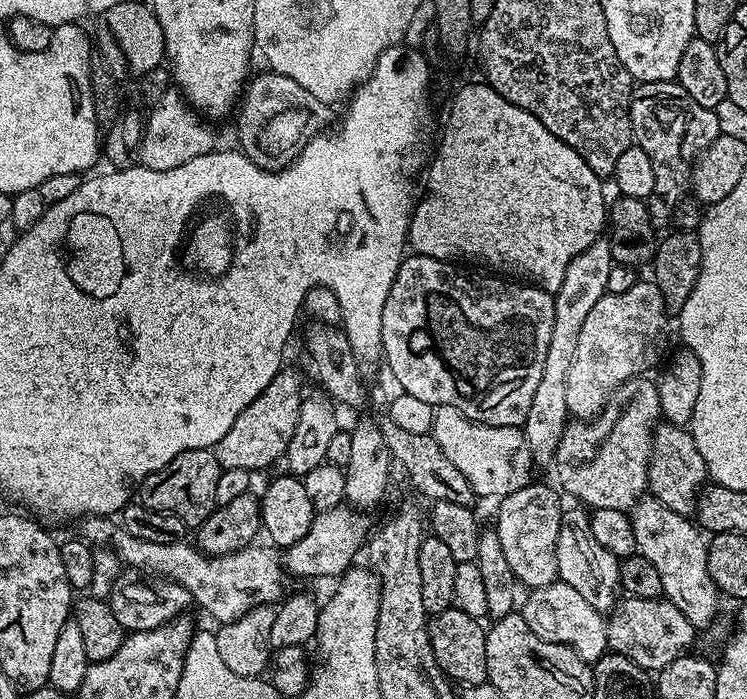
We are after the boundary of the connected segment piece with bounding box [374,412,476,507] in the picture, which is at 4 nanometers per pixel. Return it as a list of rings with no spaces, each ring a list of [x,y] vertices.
[[[387,412],[380,413],[379,417],[375,417],[374,422],[382,433],[382,440],[385,442],[386,448],[390,450],[393,461],[399,467],[402,466],[416,491],[434,502],[444,500],[468,507],[474,504],[476,495],[472,487],[466,482],[466,478],[455,469],[454,464],[446,458],[446,454],[443,454],[437,440],[430,434],[422,435],[411,433],[410,430],[402,430],[395,425]]]

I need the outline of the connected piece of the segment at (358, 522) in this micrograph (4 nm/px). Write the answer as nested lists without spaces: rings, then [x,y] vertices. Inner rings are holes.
[[[339,506],[327,509],[325,512],[317,511],[312,520],[310,530],[298,542],[283,549],[282,563],[287,575],[292,576],[333,576],[339,578],[353,567],[356,555],[361,555],[366,541],[370,536],[367,515],[353,510],[348,506]]]

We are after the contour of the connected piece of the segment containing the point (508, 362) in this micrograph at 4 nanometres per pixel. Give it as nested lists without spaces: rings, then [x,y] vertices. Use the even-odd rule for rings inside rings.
[[[415,254],[405,255],[403,262],[400,264],[398,274],[394,278],[394,282],[390,286],[390,294],[386,294],[386,306],[382,306],[382,346],[384,347],[383,359],[386,361],[386,368],[392,371],[394,379],[400,383],[398,386],[400,392],[410,394],[414,398],[422,398],[422,402],[439,406],[454,406],[464,416],[468,416],[471,420],[477,420],[480,424],[489,424],[490,426],[502,426],[503,428],[520,428],[526,422],[526,414],[530,414],[530,402],[534,402],[534,390],[538,390],[538,382],[542,378],[542,370],[546,366],[546,349],[550,347],[550,333],[554,331],[554,296],[553,293],[537,288],[527,282],[513,282],[508,278],[501,278],[496,274],[484,274],[488,276],[471,276],[468,272],[463,272],[463,267],[457,266],[455,263],[446,260],[435,260],[429,256],[417,256]]]

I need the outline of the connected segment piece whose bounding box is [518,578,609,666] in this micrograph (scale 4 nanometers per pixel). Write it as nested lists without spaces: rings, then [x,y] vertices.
[[[557,578],[552,584],[531,589],[527,595],[529,596],[525,598],[524,605],[522,600],[518,611],[526,626],[530,626],[530,630],[534,630],[538,638],[555,644],[570,645],[589,666],[595,665],[609,651],[605,613],[590,606],[573,587]]]

